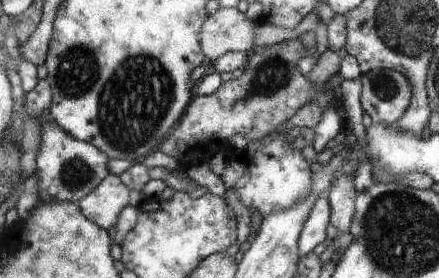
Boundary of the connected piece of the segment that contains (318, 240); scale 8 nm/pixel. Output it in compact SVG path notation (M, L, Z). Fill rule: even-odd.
M319 196L313 202L313 208L299 238L299 261L303 260L303 256L309 256L311 252L319 251L323 247L331 233L330 222L331 205L327 196Z

